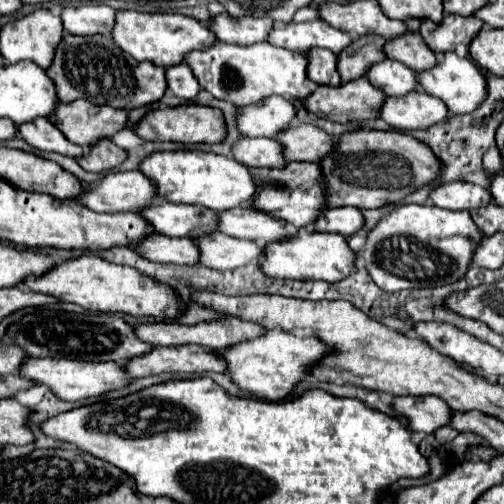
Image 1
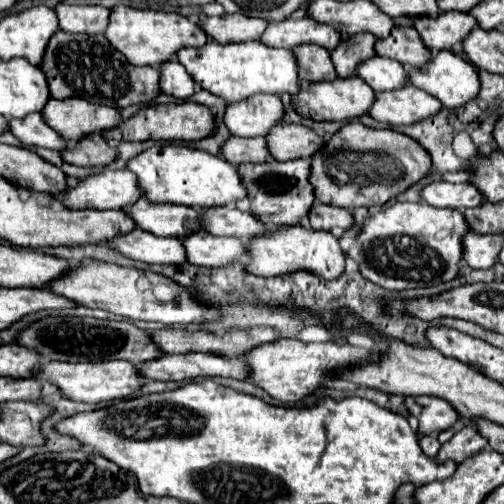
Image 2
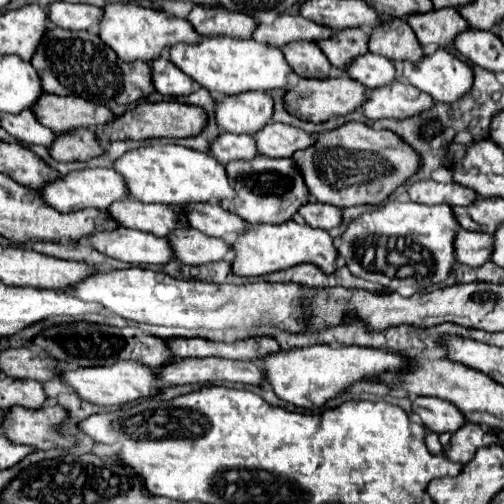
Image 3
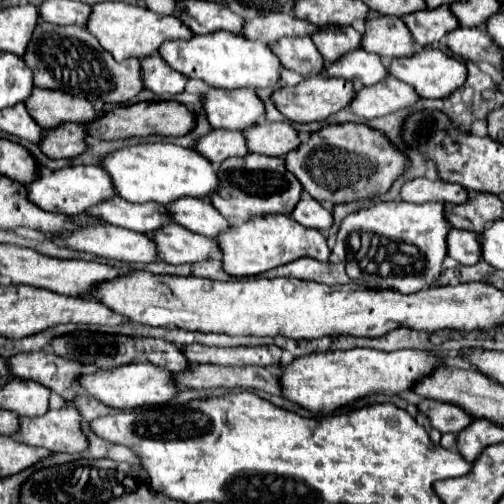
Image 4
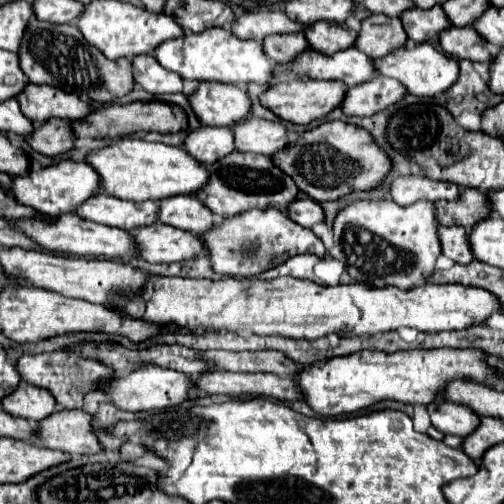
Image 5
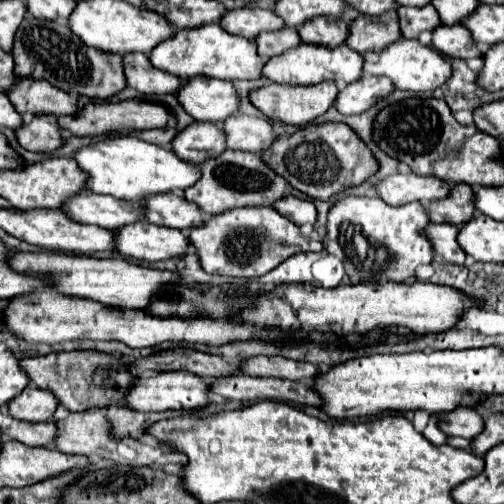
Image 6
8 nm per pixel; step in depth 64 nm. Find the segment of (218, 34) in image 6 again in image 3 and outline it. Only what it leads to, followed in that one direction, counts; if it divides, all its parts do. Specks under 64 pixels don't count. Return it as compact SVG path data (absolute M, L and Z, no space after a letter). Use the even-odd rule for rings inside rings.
M226 36L202 38L200 44L176 44L170 48L170 60L186 72L194 82L216 96L236 96L252 90L288 88L288 74L292 72L284 52L256 40L234 40Z

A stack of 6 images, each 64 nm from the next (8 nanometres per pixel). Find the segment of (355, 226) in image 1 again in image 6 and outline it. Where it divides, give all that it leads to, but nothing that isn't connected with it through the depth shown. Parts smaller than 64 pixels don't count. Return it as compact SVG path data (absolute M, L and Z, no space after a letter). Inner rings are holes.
M286 196L274 204L274 208L286 216L290 222L302 226L302 224L314 224L318 218L316 206L312 200L296 198L296 196Z

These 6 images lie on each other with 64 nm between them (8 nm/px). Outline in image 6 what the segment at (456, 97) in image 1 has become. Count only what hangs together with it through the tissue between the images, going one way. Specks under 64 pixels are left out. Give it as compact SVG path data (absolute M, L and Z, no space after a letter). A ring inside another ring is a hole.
M398 40L390 44L390 48L382 52L366 52L364 54L364 72L374 76L388 76L396 88L410 90L410 92L434 92L452 76L452 64L436 52L432 46L424 46L418 40Z

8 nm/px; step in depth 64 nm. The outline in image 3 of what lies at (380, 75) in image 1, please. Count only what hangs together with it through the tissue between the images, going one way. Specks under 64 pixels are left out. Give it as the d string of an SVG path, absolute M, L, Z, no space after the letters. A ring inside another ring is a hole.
M364 54L358 56L348 68L346 74L366 88L382 88L398 80L398 68L392 60L378 56L378 54Z

